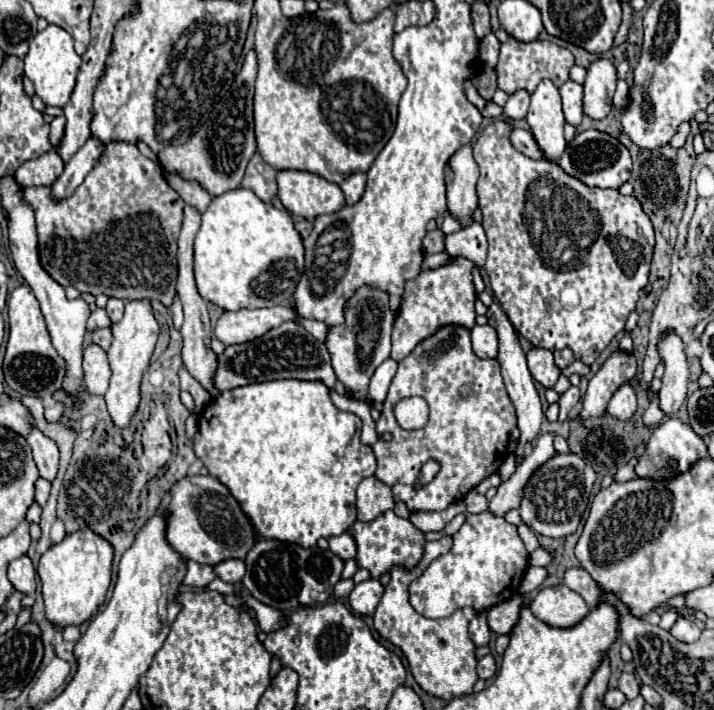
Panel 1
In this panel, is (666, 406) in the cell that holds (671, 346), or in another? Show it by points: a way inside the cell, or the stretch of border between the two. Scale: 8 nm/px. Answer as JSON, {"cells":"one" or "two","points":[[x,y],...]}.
{"cells":"one","points":[[670,376]]}

